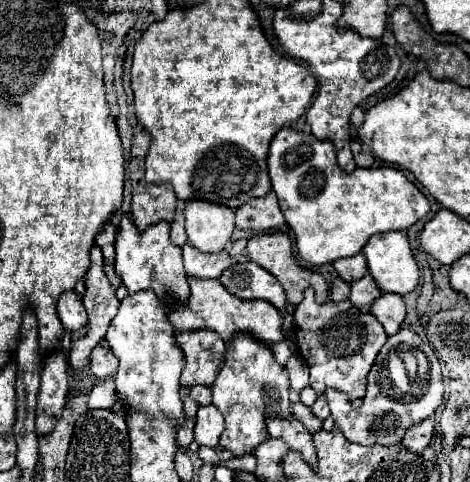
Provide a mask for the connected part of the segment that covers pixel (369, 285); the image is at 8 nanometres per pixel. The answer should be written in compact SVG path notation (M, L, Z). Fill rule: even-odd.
M367 274L367 276L363 276L361 280L357 280L357 282L351 284L349 302L351 302L353 306L357 306L361 312L369 312L371 302L373 302L375 298L379 298L379 296L381 296L381 290L377 288L375 280Z

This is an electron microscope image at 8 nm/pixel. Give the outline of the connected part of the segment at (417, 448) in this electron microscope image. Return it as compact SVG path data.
M427 418L427 420L423 420L423 424L413 424L405 432L405 438L401 444L405 450L409 450L413 454L421 454L427 448L431 436L433 436L433 422Z

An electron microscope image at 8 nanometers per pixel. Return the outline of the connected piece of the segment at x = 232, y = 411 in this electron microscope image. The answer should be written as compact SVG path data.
M239 336L235 344L227 346L225 364L213 384L213 404L221 410L225 418L225 432L219 438L219 448L233 454L233 458L241 458L253 452L263 440L269 440L267 434L267 418L289 420L291 402L289 402L289 376L287 370L281 368L273 352L267 352L255 340L247 340L247 336Z

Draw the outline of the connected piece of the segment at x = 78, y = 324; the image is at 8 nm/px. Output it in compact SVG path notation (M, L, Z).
M67 292L57 302L57 314L63 326L71 332L81 330L87 324L87 312L83 308L81 298L75 292Z

